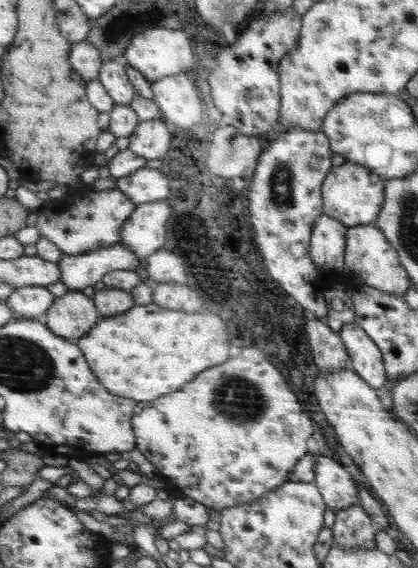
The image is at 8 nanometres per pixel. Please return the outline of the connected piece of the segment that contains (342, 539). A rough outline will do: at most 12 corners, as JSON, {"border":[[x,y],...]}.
{"border":[[359,507],[335,513],[333,545],[377,549],[379,529]]}

